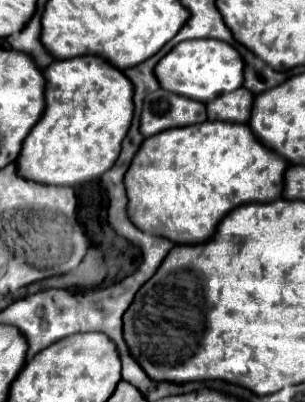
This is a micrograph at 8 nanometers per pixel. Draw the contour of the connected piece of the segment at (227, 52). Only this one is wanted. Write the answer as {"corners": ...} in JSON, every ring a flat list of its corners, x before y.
{"corners":[[194,39,178,43,166,57,162,57,154,67,160,87,172,93,184,93,184,97,196,97,196,101,210,101,220,93,234,91,242,85,242,57,240,53,216,39]]}

